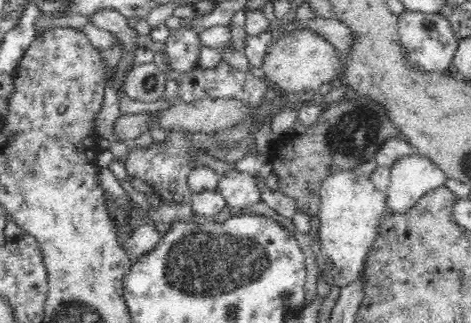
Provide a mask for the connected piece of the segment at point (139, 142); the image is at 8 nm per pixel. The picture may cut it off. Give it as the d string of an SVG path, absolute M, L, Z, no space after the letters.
M150 130L141 134L136 139L130 141L132 148L129 154L123 158L123 164L127 174L132 178L139 178L146 184L151 186L162 201L175 200L177 202L190 202L192 198L191 189L188 187L188 174L193 167L193 157L189 155L191 150L196 150L190 146L188 140L183 134L175 134L167 132L167 144L165 146L157 146L151 137Z

